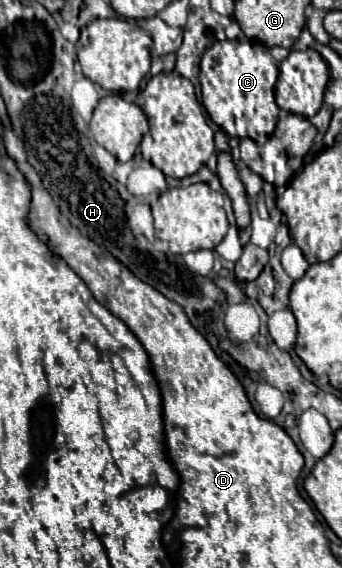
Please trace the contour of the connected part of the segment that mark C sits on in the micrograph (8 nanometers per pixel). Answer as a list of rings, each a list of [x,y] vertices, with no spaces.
[[[234,39],[218,41],[206,49],[200,63],[202,105],[210,119],[230,137],[250,137],[258,145],[266,143],[278,123],[278,105],[274,101],[274,83],[278,77],[278,63],[264,43]]]

